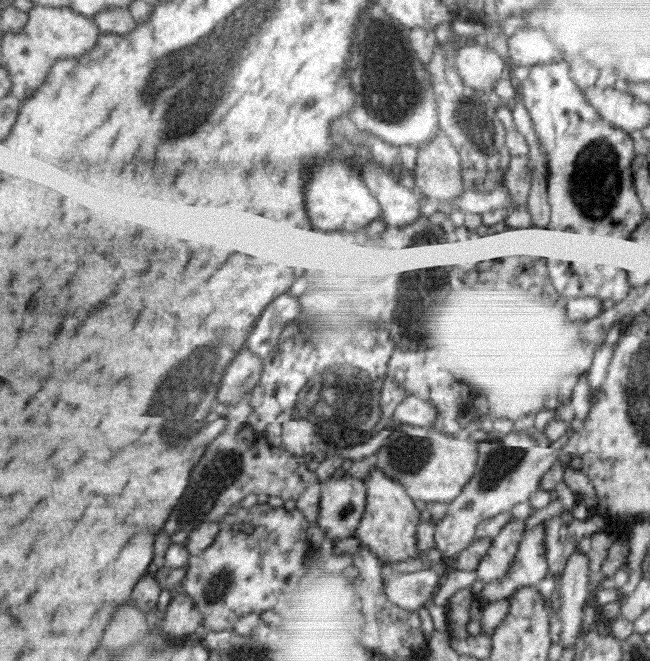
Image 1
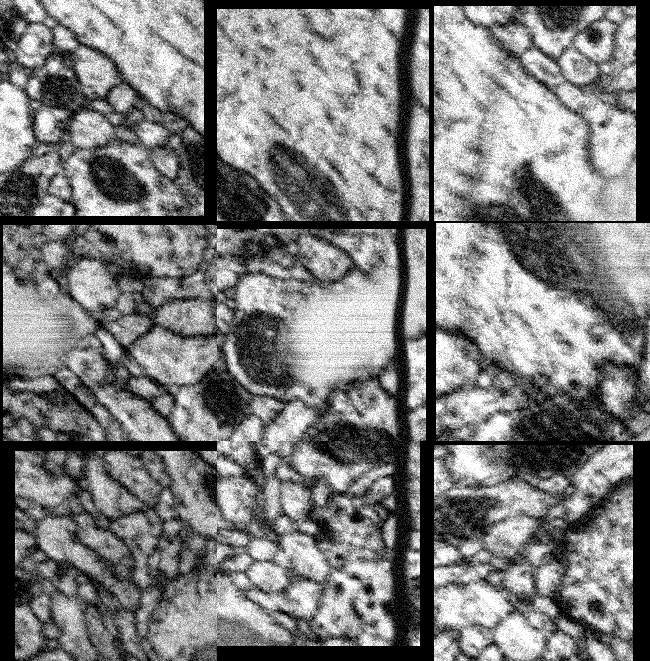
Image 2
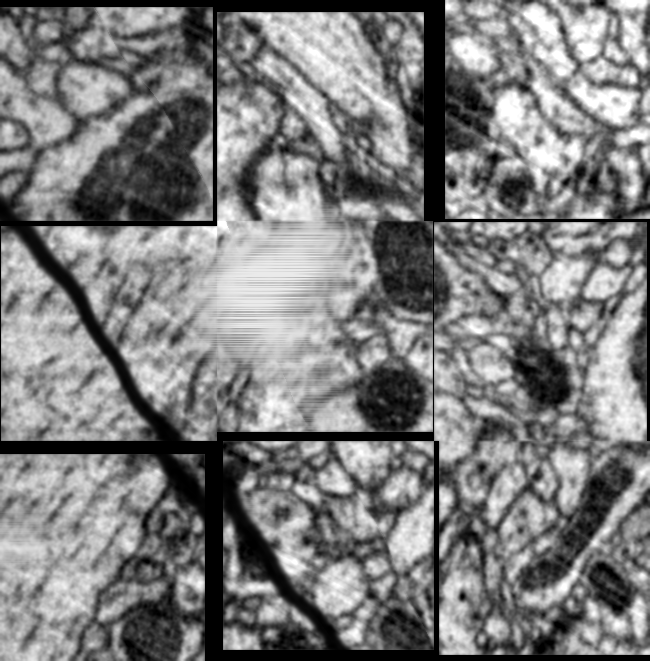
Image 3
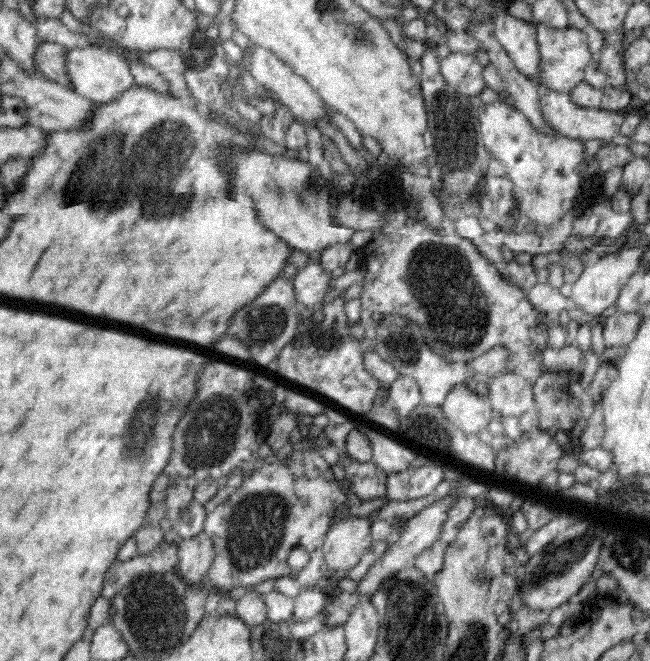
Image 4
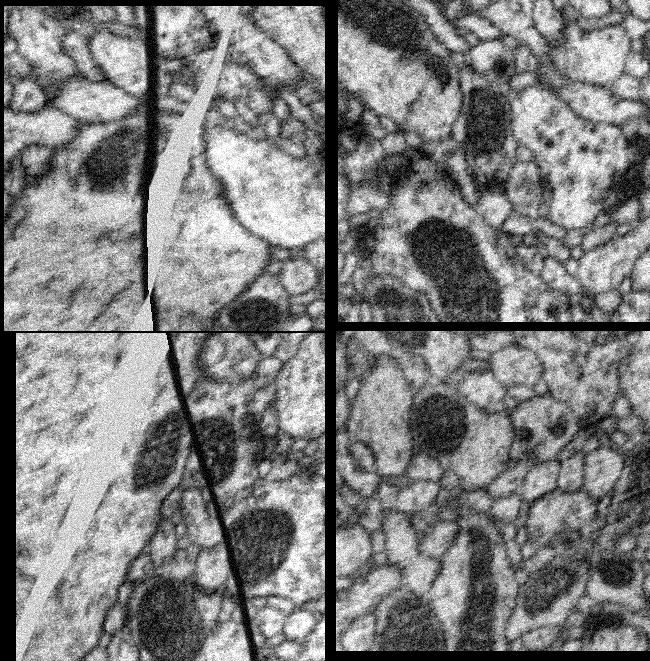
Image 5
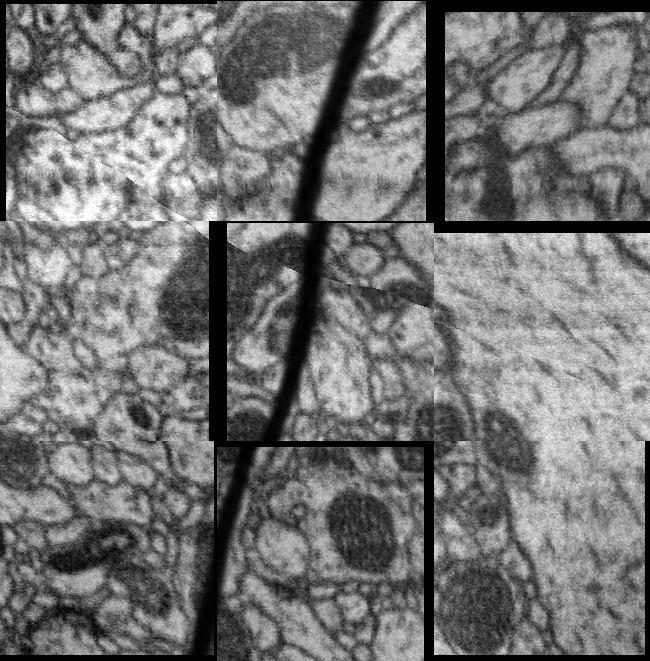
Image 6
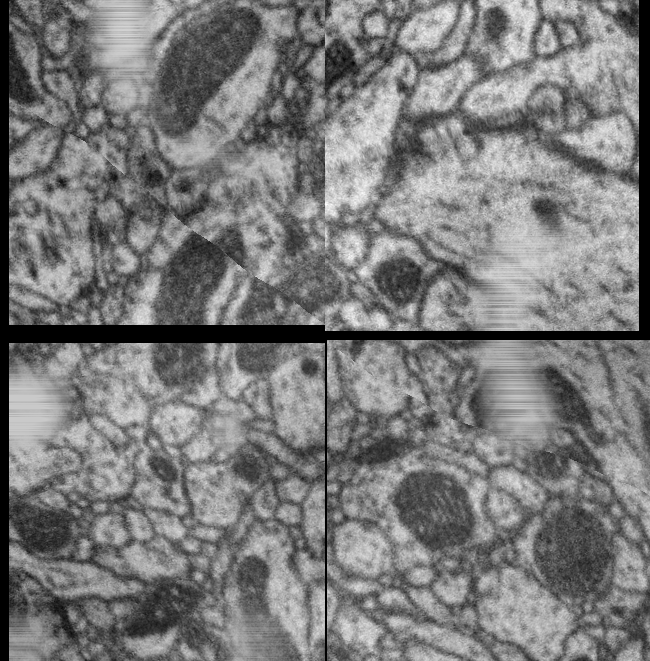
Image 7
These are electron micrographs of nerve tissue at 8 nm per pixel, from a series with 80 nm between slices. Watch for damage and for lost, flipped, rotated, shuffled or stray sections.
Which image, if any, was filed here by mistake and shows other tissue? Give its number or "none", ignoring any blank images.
none

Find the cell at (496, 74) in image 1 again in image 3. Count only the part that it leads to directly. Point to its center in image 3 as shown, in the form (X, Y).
(477, 53)

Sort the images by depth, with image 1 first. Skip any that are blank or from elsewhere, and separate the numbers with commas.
1, 2, 3, 4, 5, 6, 7

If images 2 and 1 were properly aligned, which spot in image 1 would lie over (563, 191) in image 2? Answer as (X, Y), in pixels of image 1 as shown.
(124, 77)

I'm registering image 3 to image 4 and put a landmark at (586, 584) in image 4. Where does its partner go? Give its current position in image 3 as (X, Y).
(560, 605)

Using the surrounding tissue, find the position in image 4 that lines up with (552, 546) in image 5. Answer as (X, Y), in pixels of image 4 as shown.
(553, 522)

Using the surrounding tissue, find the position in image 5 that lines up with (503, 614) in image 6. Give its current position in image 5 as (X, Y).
(143, 619)

